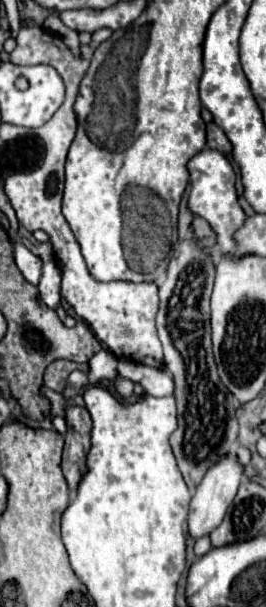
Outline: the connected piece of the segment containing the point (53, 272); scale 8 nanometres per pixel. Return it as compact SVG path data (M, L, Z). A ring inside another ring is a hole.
M45 261L43 263L43 275L39 281L39 293L43 293L43 303L51 309L59 305L61 299L61 271L55 261Z

